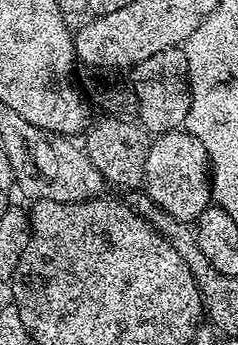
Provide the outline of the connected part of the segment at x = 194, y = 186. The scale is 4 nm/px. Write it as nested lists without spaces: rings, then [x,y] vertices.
[[[172,129],[168,133],[157,134],[151,140],[148,159],[144,163],[144,192],[148,194],[168,215],[187,223],[197,222],[198,216],[212,204],[212,166],[204,151],[204,143],[182,129]]]

